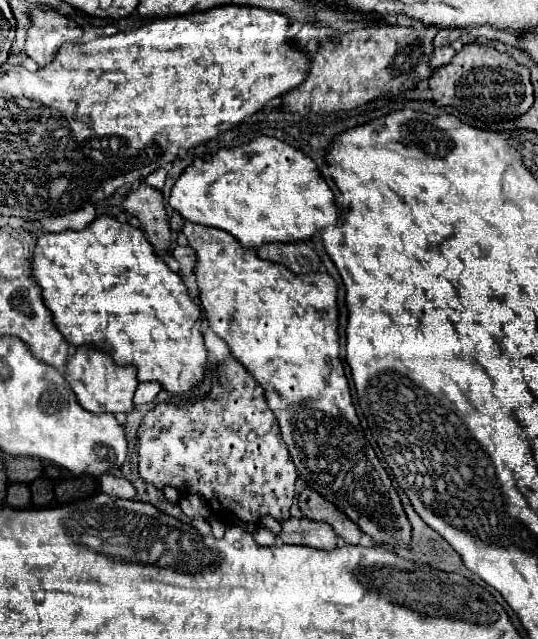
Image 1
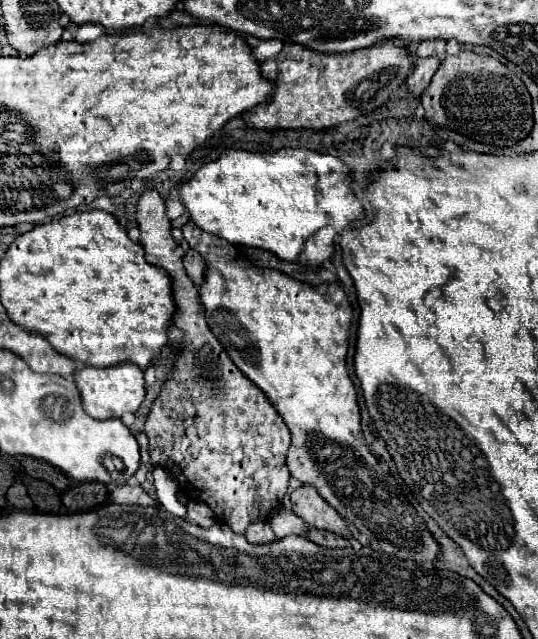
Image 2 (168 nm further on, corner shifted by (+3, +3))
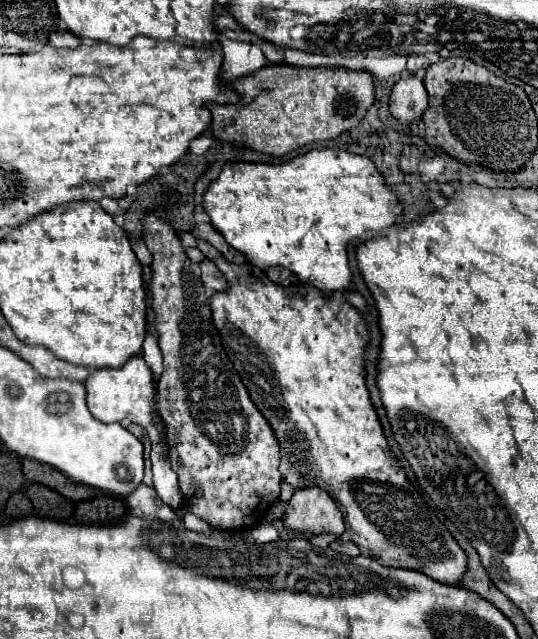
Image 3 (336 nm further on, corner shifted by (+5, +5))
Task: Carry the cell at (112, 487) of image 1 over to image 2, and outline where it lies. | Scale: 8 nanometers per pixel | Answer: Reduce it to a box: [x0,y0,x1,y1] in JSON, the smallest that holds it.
[110,483,158,507]

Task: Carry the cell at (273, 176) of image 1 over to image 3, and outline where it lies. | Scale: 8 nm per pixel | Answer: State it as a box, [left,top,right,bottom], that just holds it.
[204,149,402,293]

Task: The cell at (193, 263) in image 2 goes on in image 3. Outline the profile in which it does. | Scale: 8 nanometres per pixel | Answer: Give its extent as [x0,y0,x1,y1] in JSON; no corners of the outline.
[200,259,226,291]

